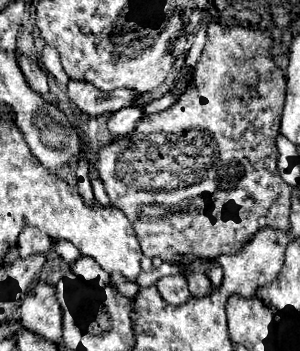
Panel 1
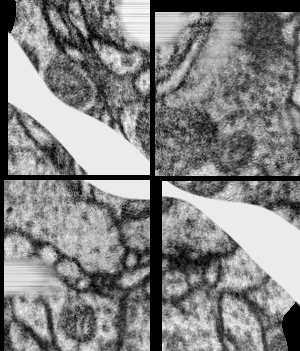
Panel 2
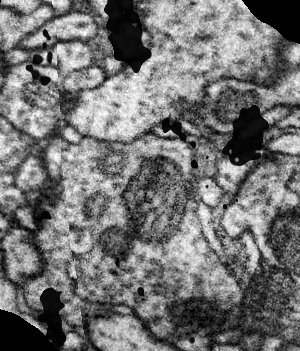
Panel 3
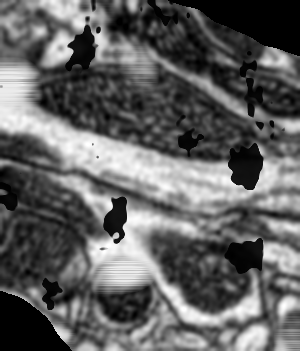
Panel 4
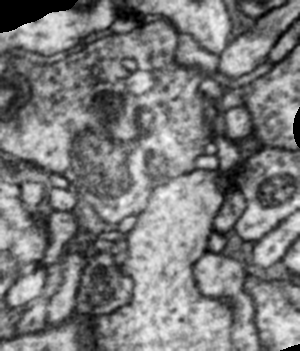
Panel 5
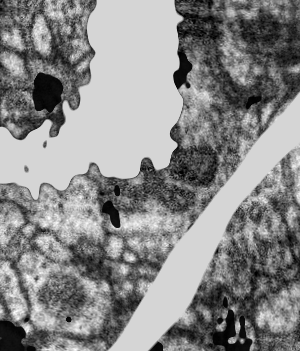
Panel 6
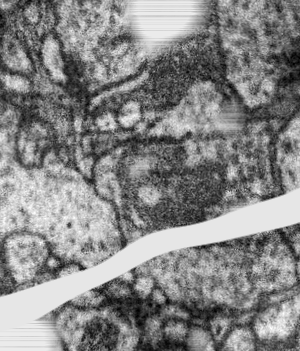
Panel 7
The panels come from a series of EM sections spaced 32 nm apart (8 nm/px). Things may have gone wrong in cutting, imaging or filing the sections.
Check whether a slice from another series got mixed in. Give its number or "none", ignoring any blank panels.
4

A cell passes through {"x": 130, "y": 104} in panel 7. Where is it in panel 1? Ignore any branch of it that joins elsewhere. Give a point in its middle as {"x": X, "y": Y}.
{"x": 120, "y": 125}

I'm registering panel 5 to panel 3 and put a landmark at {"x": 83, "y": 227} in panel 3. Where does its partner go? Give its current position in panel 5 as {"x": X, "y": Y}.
{"x": 142, "y": 96}

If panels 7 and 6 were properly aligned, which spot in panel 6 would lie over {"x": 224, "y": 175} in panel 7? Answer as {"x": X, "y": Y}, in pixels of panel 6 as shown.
{"x": 214, "y": 160}

